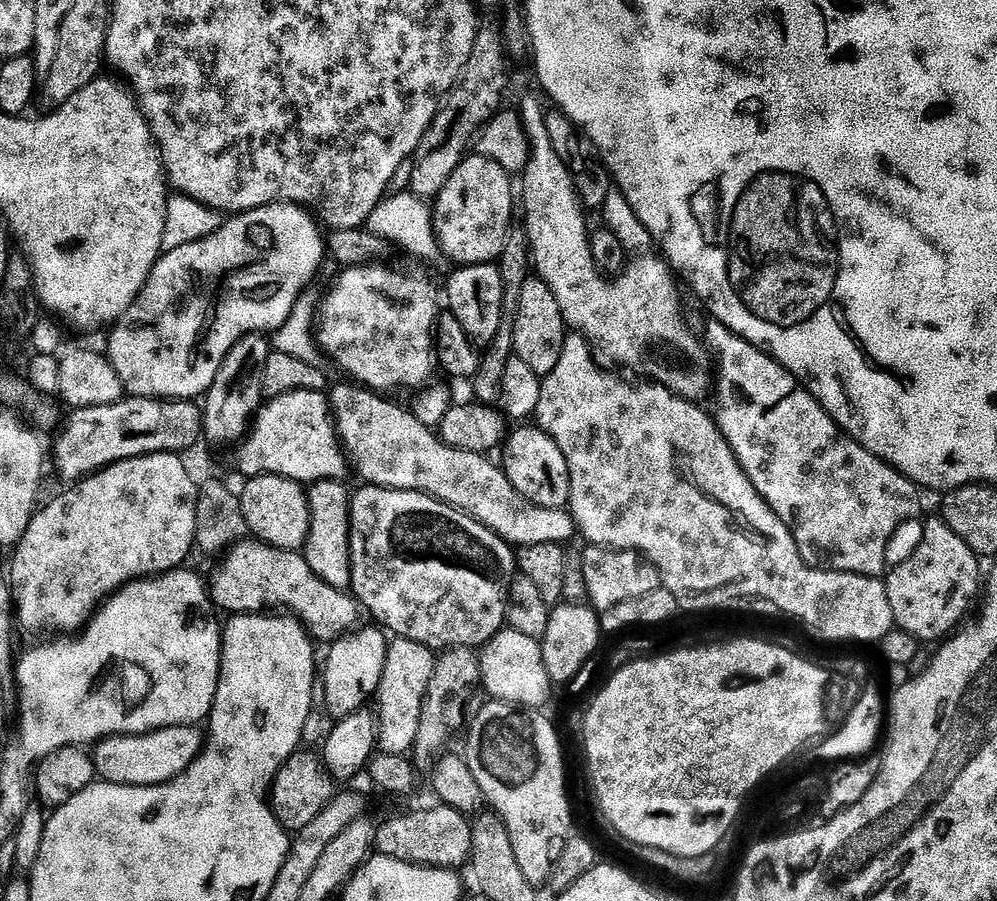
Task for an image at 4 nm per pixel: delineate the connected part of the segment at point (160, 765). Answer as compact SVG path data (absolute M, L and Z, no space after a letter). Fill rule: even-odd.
M176 724L173 728L159 728L157 732L148 732L145 736L109 737L94 748L97 777L110 784L129 784L143 788L168 784L182 775L204 752L206 736L200 730L191 724Z

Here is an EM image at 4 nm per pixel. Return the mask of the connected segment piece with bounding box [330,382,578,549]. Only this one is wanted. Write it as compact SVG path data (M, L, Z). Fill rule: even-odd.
M347 383L331 389L330 403L338 435L347 455L354 461L355 471L357 468L364 479L361 481L377 488L424 492L473 516L482 526L517 549L543 544L564 546L572 531L577 531L571 511L543 508L521 498L503 467L496 465L495 468L487 455L451 448L407 407L399 408L394 401L384 400L388 398L375 391Z

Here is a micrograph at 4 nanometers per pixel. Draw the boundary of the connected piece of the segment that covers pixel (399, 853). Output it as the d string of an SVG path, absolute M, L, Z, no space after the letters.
M437 803L437 808L424 808L421 812L412 812L409 816L396 816L384 825L376 828L374 848L379 855L389 856L407 864L423 864L430 868L450 868L460 870L469 863L472 855L472 825L469 817L458 809L450 808L447 804Z

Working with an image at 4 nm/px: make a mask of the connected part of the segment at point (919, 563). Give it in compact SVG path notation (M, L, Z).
M943 518L926 521L920 545L886 576L895 627L916 636L920 642L943 641L965 619L963 616L980 588L979 563L976 553L950 530Z

